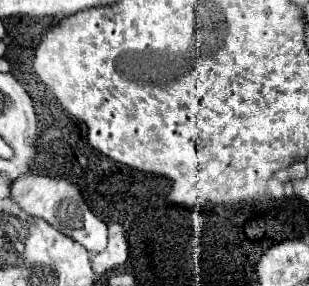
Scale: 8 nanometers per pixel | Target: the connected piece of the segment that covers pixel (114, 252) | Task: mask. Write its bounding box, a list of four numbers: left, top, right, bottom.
[104,224,128,266]

